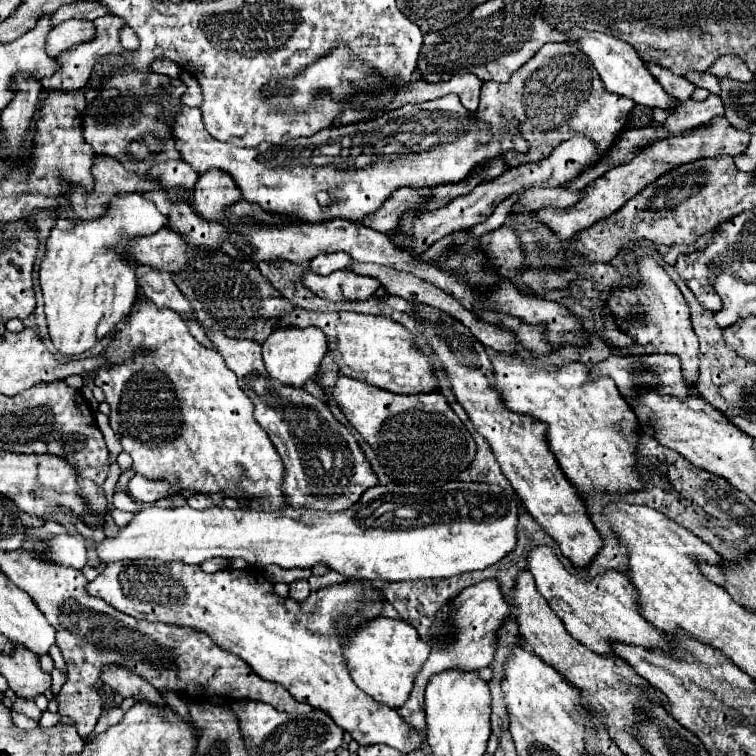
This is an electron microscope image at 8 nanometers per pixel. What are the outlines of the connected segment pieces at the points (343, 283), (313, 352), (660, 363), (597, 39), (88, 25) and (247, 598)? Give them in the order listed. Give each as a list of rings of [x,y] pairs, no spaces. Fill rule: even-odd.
[[[307,269],[303,275],[303,283],[315,295],[329,299],[333,303],[337,303],[337,301],[367,301],[381,285],[373,277],[361,277],[361,275],[355,275],[347,269],[335,271],[327,277],[313,275]]]
[[[291,327],[289,331],[275,329],[263,343],[263,361],[269,375],[281,383],[289,383],[295,387],[301,387],[309,377],[317,373],[325,353],[327,353],[325,335],[321,335],[317,327],[307,327],[305,331],[297,331],[297,327]]]
[[[609,355],[605,361],[597,363],[591,373],[589,373],[589,379],[599,379],[599,377],[611,377],[621,395],[625,399],[629,399],[629,395],[633,395],[633,387],[657,387],[657,391],[661,391],[661,395],[673,395],[677,399],[685,399],[687,395],[691,395],[689,387],[685,385],[685,379],[683,379],[683,373],[681,373],[681,367],[679,367],[679,359],[675,355],[645,355],[645,357],[619,357],[619,355]]]
[[[573,27],[569,33],[567,33],[573,43],[585,53],[589,55],[589,59],[593,61],[597,73],[601,75],[607,91],[611,93],[617,93],[617,95],[623,95],[623,97],[629,97],[633,99],[637,105],[643,105],[643,107],[659,107],[659,109],[669,109],[673,111],[677,107],[677,101],[659,85],[659,81],[649,73],[647,65],[639,59],[639,55],[633,51],[633,47],[629,47],[629,43],[613,37],[613,35],[605,35],[605,33],[595,33],[595,31],[585,31],[581,27]]]
[[[65,21],[57,27],[47,37],[47,53],[49,55],[61,55],[69,47],[77,43],[85,43],[85,39],[93,39],[93,23],[91,21]]]
[[[141,559],[141,561],[137,561],[137,563],[107,563],[107,567],[97,575],[97,579],[91,581],[91,583],[87,585],[87,591],[89,591],[89,595],[101,597],[101,599],[107,601],[111,607],[115,607],[115,609],[119,609],[119,611],[123,611],[125,615],[131,615],[131,617],[135,617],[135,619],[175,623],[175,625],[193,627],[193,629],[197,629],[197,631],[205,631],[215,643],[219,643],[221,647],[225,647],[225,649],[229,649],[231,653],[239,655],[261,679],[279,683],[279,685],[283,685],[297,701],[307,703],[307,705],[311,705],[313,709],[319,709],[319,711],[329,713],[329,717],[331,717],[343,731],[351,733],[351,737],[353,737],[359,745],[389,745],[389,747],[395,747],[395,749],[401,751],[401,753],[413,753],[413,751],[419,751],[419,749],[425,749],[425,747],[427,747],[427,743],[421,743],[421,739],[417,739],[417,735],[413,735],[413,731],[409,731],[409,723],[405,723],[405,721],[401,719],[401,715],[397,715],[397,711],[393,711],[393,709],[389,709],[387,705],[375,701],[373,697],[369,697],[365,691],[361,691],[361,689],[353,683],[353,679],[349,677],[349,671],[347,671],[347,661],[345,661],[345,657],[343,657],[343,655],[341,655],[341,657],[337,655],[337,653],[341,651],[341,637],[339,637],[339,633],[341,633],[343,629],[349,631],[351,625],[357,627],[357,623],[367,623],[369,619],[375,619],[375,617],[379,617],[379,615],[383,613],[383,601],[385,601],[385,597],[383,597],[383,595],[379,593],[379,589],[375,589],[375,587],[349,585],[349,581],[347,581],[347,583],[341,583],[341,585],[329,585],[329,587],[323,587],[323,589],[319,589],[319,591],[311,591],[309,599],[297,603],[297,601],[291,599],[291,597],[279,597],[279,595],[273,591],[273,583],[269,583],[263,575],[257,575],[255,569],[223,569],[223,571],[217,571],[217,573],[211,575],[211,573],[201,571],[199,565],[185,565],[185,563],[173,563],[173,565],[171,565],[171,563],[157,563],[157,561],[153,561],[153,559]]]

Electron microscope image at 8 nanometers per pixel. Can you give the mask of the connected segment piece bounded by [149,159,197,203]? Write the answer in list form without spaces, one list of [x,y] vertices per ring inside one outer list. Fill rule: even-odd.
[[[175,159],[159,163],[157,167],[153,167],[149,177],[155,179],[161,187],[185,187],[185,191],[189,191],[187,203],[193,203],[193,187],[197,183],[197,173],[185,161]]]

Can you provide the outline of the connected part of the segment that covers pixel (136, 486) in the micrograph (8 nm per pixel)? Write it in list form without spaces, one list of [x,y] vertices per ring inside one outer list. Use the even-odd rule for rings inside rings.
[[[135,475],[129,481],[129,495],[139,503],[153,503],[169,497],[169,483],[151,481],[151,479],[145,479],[143,475]]]

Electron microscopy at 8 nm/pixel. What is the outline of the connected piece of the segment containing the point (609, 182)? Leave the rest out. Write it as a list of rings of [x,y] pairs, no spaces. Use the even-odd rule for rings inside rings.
[[[715,117],[711,123],[707,123],[701,129],[691,129],[681,137],[671,137],[671,139],[653,143],[651,147],[645,147],[643,151],[639,151],[635,155],[635,159],[631,163],[619,165],[619,167],[611,169],[609,173],[605,173],[603,177],[591,181],[575,205],[571,205],[567,209],[543,207],[533,217],[539,219],[541,223],[545,223],[561,241],[571,239],[579,231],[589,229],[597,221],[619,211],[629,199],[633,199],[633,195],[641,193],[649,183],[653,183],[653,179],[659,179],[661,175],[677,169],[679,165],[685,165],[685,163],[691,163],[691,161],[697,161],[703,157],[717,157],[717,155],[735,157],[747,149],[749,137],[751,137],[749,131],[741,131],[741,129],[731,127],[725,117]]]

